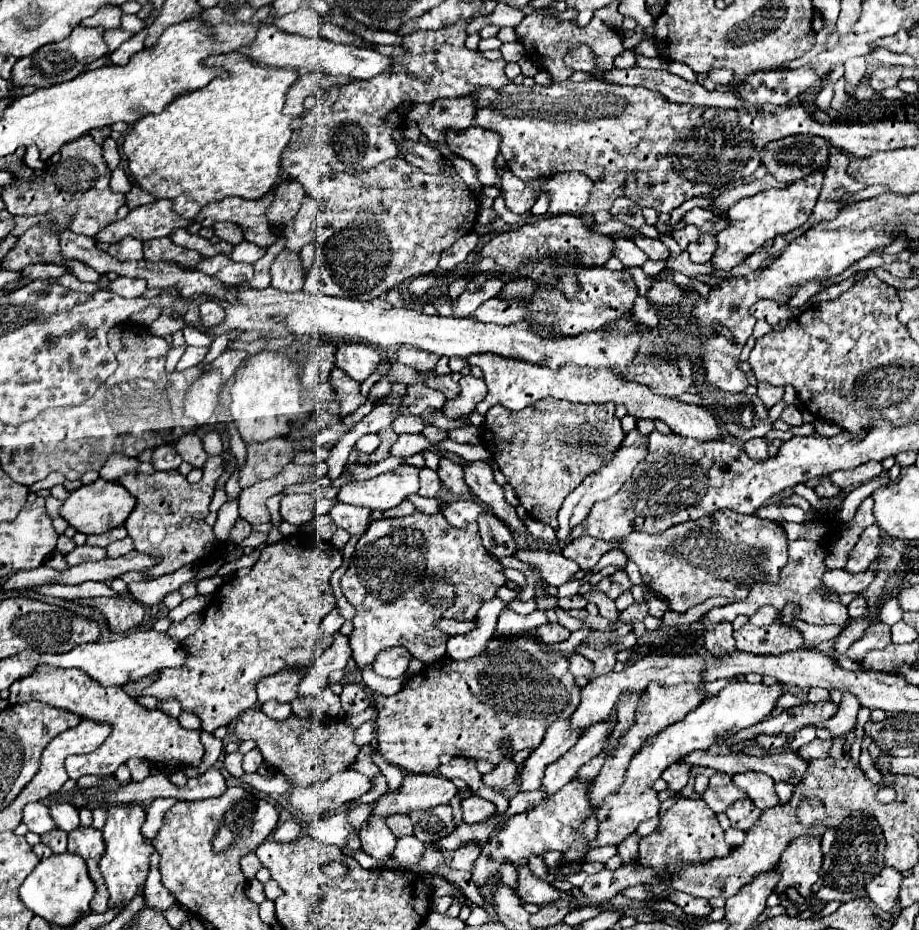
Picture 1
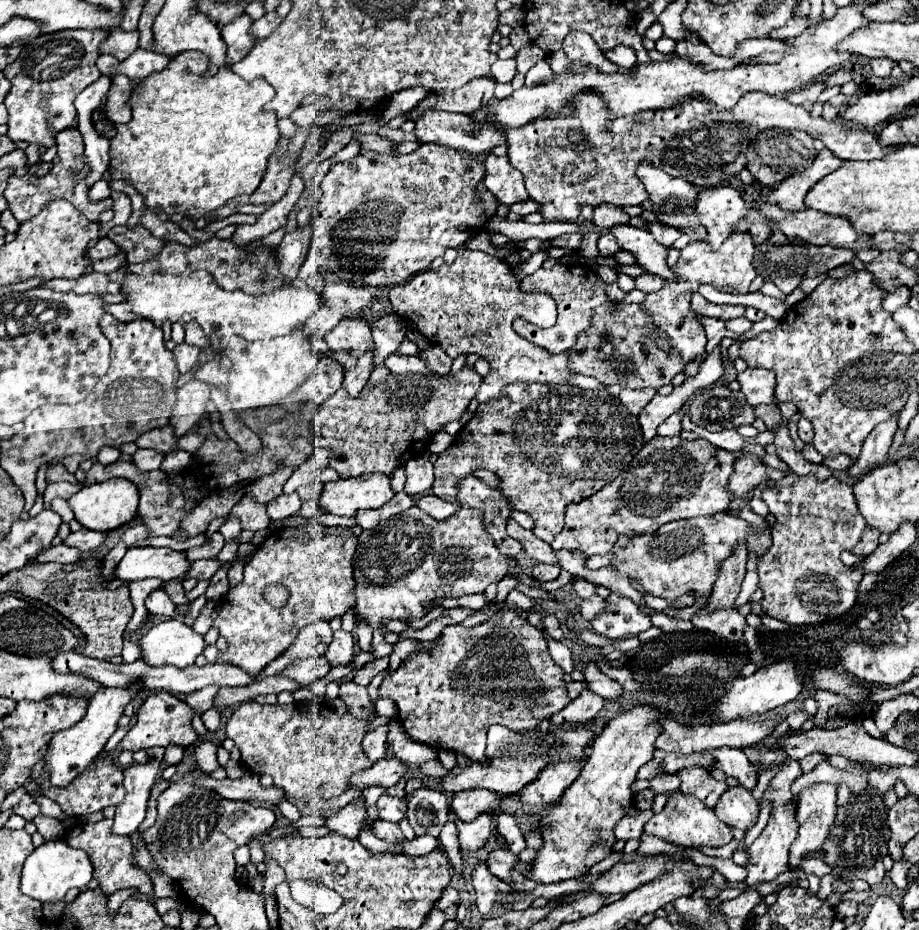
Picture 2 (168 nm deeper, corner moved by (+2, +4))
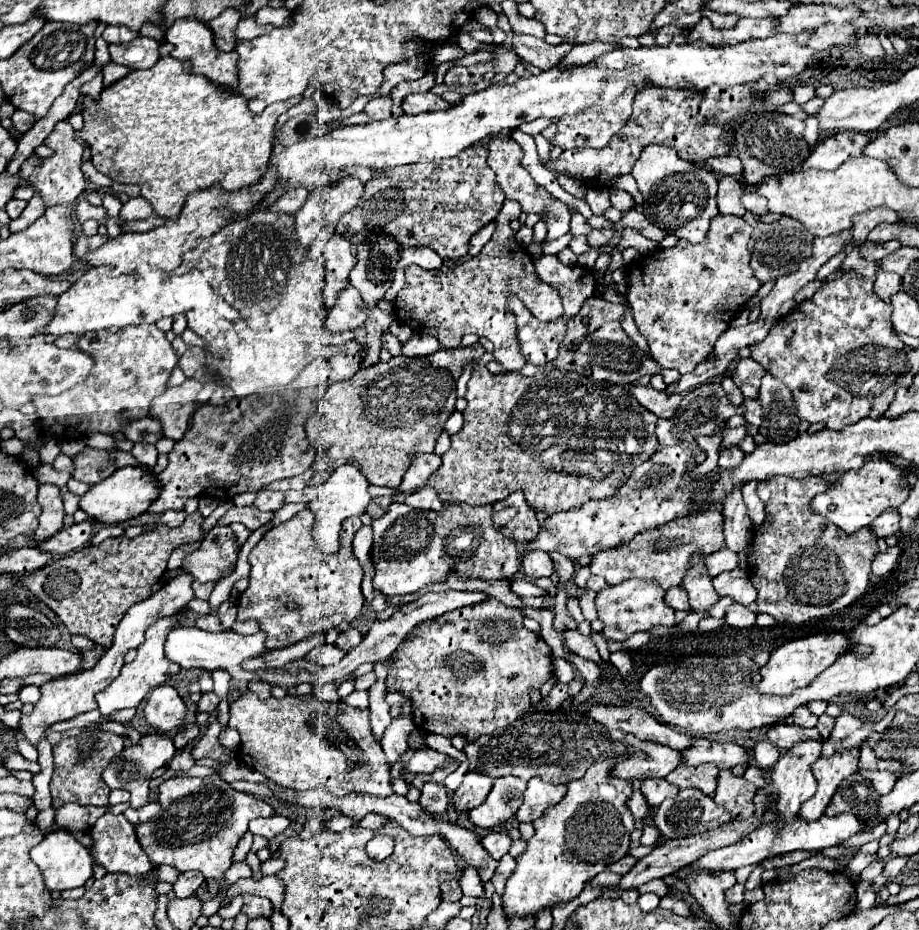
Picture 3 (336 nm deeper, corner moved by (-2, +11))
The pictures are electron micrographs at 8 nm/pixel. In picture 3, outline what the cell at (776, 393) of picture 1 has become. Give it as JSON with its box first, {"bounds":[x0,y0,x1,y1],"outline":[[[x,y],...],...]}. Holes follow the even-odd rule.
{"bounds":[732,359,764,399],"outline":[[[740,359],[734,373],[732,373],[732,381],[736,387],[740,387],[742,395],[746,399],[756,399],[758,391],[760,391],[760,379],[764,377],[764,369],[752,359]]]}

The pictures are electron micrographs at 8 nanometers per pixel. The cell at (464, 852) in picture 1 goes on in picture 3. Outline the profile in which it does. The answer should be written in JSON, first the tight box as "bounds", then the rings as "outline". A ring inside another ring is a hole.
{"bounds":[468,777,526,829],"outline":[[[518,777],[496,779],[486,801],[468,813],[470,821],[484,829],[494,829],[498,825],[504,825],[518,811],[524,789],[526,783]]]}

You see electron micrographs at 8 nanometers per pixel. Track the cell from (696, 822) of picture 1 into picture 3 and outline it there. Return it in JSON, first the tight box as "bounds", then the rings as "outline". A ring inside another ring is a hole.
{"bounds":[654,789,730,839],"outline":[[[680,789],[676,797],[664,801],[654,815],[654,825],[666,839],[690,837],[728,823],[730,813],[716,805],[712,797],[700,793],[700,789]]]}

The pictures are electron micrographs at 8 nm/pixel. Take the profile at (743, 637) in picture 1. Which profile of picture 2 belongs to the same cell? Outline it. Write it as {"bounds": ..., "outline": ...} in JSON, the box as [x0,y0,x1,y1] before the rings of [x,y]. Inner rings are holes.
{"bounds":[692,608,746,642],"outline":[[[702,608],[692,616],[692,624],[702,630],[714,632],[718,638],[726,642],[742,642],[746,620],[738,614],[738,610],[716,610],[714,614],[704,614]]]}

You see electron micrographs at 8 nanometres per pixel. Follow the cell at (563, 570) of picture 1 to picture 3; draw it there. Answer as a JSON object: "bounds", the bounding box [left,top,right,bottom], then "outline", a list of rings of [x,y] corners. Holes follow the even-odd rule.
{"bounds":[522,551,554,579],"outline":[[[532,551],[522,559],[522,569],[530,579],[538,577],[550,577],[554,573],[554,565],[548,553],[544,551]]]}

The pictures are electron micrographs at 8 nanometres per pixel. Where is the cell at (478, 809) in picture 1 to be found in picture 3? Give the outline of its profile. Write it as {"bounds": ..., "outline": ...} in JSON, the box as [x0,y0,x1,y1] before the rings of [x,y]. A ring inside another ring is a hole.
{"bounds":[452,771,492,813],"outline":[[[468,771],[464,775],[462,785],[454,791],[452,803],[454,803],[456,811],[460,811],[460,813],[470,811],[484,801],[484,797],[490,793],[490,789],[492,789],[492,777]]]}

